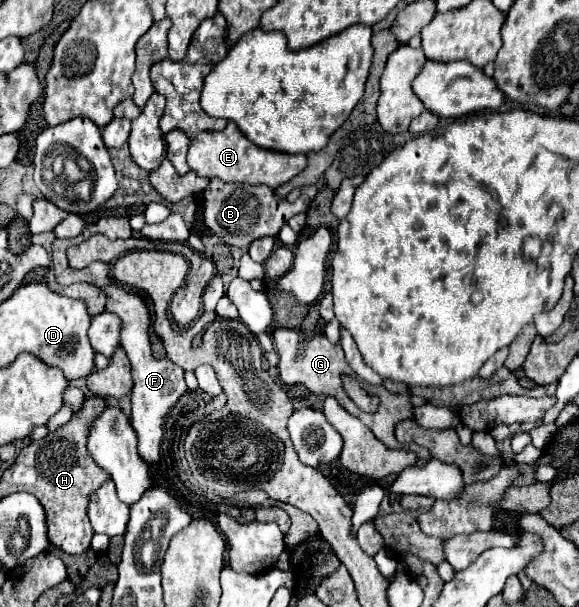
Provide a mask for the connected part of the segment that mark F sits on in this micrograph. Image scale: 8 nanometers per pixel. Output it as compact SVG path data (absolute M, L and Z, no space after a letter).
M104 217L98 223L90 225L82 235L74 237L74 239L56 239L52 243L52 267L56 273L56 281L62 287L68 287L72 283L92 283L96 287L100 287L106 293L106 311L114 313L120 317L122 325L120 325L120 345L124 347L130 363L132 363L132 375L134 375L134 389L132 389L132 415L130 415L130 425L136 431L138 437L138 453L146 463L158 463L160 459L160 441L164 435L164 421L166 421L166 413L170 411L170 407L186 393L186 383L184 383L184 371L174 365L168 359L154 359L152 351L150 351L150 311L144 303L144 299L132 291L132 289L124 289L122 285L116 285L116 281L110 279L110 265L100 265L98 261L88 265L86 269L74 271L68 269L66 263L66 249L72 245L82 243L84 239L88 239L90 235L104 235L108 239L128 239L132 237L132 229L128 225L128 217Z

